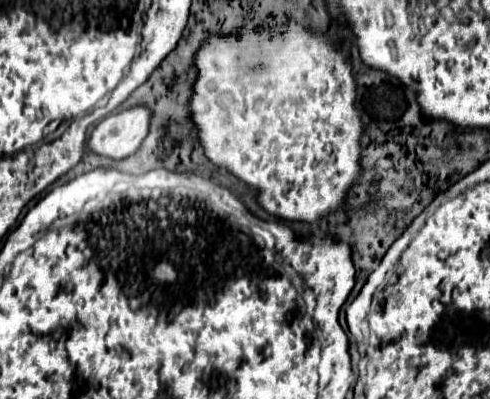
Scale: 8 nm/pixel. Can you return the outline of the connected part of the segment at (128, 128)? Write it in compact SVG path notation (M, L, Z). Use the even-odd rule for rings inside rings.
M131 107L119 111L115 117L103 119L95 127L93 137L89 141L91 151L111 159L125 159L133 155L149 133L151 117L153 113L149 107ZM113 131L117 133L113 135Z

